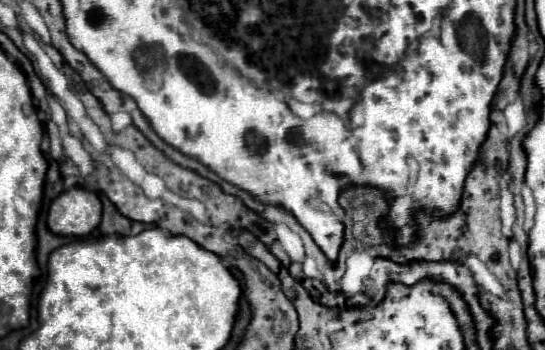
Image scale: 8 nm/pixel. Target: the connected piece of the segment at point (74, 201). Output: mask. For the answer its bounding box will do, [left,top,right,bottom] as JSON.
[47,186,101,236]

